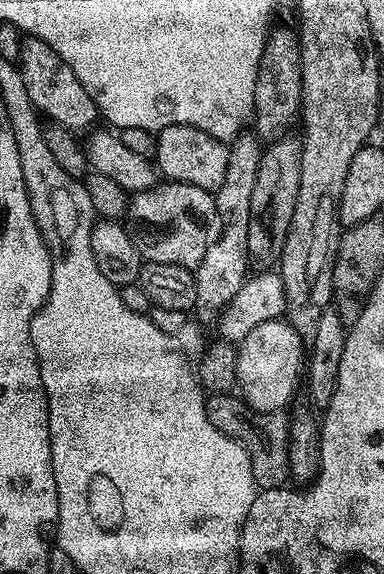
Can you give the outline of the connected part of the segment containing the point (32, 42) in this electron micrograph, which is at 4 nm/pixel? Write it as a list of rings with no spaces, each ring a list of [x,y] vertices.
[[[25,38],[18,66],[22,81],[26,81],[26,93],[30,93],[30,101],[49,124],[65,127],[73,133],[87,132],[97,126],[98,112],[90,93],[86,93],[82,81],[74,77],[70,65],[66,65],[66,61],[62,61],[62,57],[58,57],[58,53],[46,45],[46,41]]]

